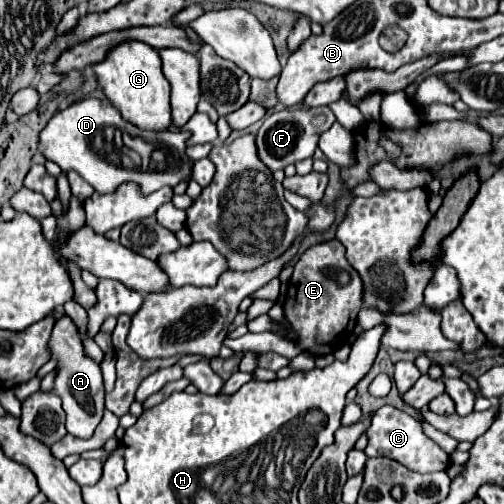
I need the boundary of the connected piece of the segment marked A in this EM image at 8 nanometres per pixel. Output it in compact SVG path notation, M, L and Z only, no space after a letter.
M63 317L55 323L49 347L51 347L53 359L59 361L59 367L57 367L59 375L55 379L53 393L57 393L63 399L63 409L67 413L67 431L79 439L89 439L95 433L105 413L105 387L103 387L101 369L95 361L85 357L81 337L77 335L77 327L73 325L69 317Z

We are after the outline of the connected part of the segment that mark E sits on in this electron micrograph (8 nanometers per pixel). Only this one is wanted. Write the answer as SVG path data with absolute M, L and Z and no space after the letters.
M333 239L307 249L295 263L285 297L285 315L297 333L297 345L313 355L327 355L339 349L353 333L357 311L361 311L363 283L345 259L345 247Z

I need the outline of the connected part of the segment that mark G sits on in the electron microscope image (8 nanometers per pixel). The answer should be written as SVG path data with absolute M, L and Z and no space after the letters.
M125 41L113 47L109 55L97 65L93 65L97 75L97 83L101 85L103 93L111 101L117 111L141 129L151 131L165 131L171 125L171 105L169 95L171 87L161 69L161 57L157 49L141 43L141 41Z

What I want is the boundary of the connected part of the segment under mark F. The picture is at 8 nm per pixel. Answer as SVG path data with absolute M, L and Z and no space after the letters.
M295 107L295 109L283 109L277 113L271 113L259 133L257 133L257 149L259 149L259 157L261 161L271 169L283 169L289 163L297 163L301 159L313 157L315 149L317 149L317 141L319 135L323 131L327 131L333 123L335 123L335 115L329 107L315 107L315 109L303 109L303 107Z

